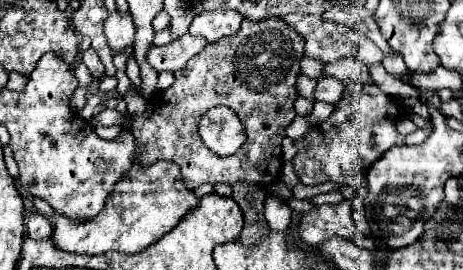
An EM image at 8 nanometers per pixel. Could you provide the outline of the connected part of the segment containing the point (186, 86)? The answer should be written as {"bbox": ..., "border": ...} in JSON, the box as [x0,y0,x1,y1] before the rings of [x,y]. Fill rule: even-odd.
{"bbox":[130,18,304,190],"border":[[[266,18],[260,22],[242,20],[236,34],[208,44],[196,58],[186,62],[184,70],[174,74],[174,84],[170,88],[156,90],[146,100],[148,106],[142,114],[132,114],[130,132],[144,150],[136,162],[152,164],[160,158],[176,162],[190,190],[204,182],[234,184],[238,180],[270,186],[280,178],[280,144],[286,136],[286,126],[296,116],[296,78],[302,58],[304,40],[286,22],[280,22],[280,18]],[[218,104],[238,114],[248,136],[242,148],[228,158],[220,158],[212,150],[206,150],[198,134],[200,116]]]}

